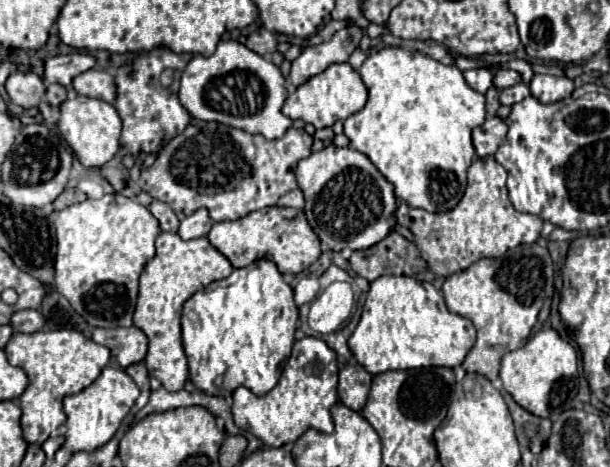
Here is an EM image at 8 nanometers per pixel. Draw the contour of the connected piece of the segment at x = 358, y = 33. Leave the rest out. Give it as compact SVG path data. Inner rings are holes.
M350 25L342 31L338 31L330 41L306 47L296 61L292 61L290 71L290 83L294 87L306 83L310 77L322 73L332 63L344 63L352 55L352 51L358 47L364 31L358 25Z

